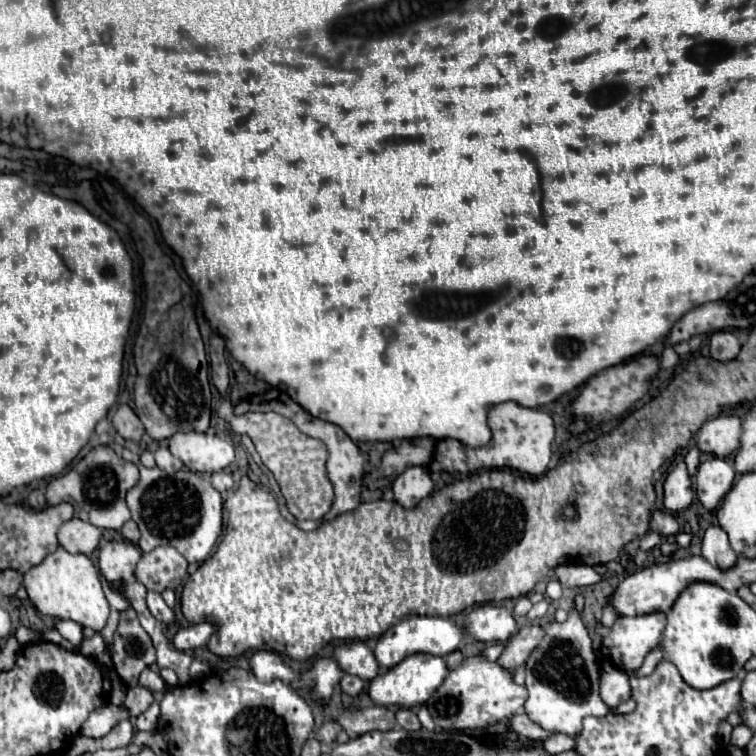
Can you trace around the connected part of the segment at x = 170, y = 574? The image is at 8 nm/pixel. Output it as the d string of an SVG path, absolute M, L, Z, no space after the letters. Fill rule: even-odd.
M159 546L143 552L135 576L147 590L175 590L187 576L187 560L175 548Z

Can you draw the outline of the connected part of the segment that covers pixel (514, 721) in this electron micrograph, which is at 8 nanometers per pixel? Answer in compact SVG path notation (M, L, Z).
M515 714L515 716L511 716L511 720L507 720L505 724L507 724L507 728L509 728L511 732L515 732L515 734L519 734L519 736L523 736L523 738L541 740L541 738L547 738L547 736L549 736L549 732L545 732L541 726L533 724L527 714Z

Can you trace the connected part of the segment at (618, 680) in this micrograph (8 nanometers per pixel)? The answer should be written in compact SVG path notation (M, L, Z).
M603 664L599 670L599 696L609 708L615 708L619 702L629 700L631 686L629 686L627 672L611 664Z

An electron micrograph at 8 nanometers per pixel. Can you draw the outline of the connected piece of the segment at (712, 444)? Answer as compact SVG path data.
M719 416L703 424L699 430L697 446L705 454L725 458L739 448L741 418L739 416Z

